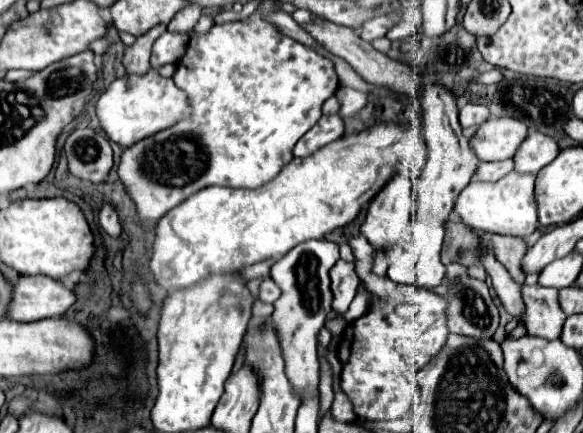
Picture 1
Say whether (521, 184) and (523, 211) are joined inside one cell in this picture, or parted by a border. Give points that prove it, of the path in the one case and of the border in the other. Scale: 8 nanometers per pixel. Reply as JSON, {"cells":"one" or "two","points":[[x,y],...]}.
{"cells":"one","points":[[522,198]]}

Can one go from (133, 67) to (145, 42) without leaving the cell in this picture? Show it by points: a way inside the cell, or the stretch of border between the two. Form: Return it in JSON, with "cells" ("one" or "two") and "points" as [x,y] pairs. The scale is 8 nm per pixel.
{"cells":"one","points":[[135,55]]}

